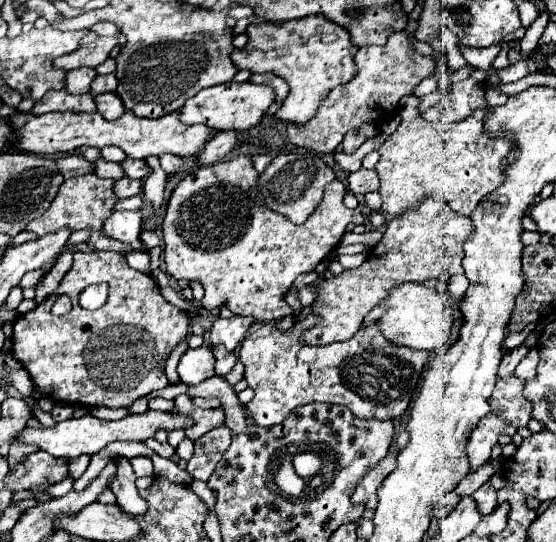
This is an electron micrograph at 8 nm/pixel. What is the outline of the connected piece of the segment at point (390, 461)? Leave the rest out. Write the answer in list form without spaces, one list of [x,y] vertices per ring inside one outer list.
[[[391,447],[389,455],[359,481],[359,485],[353,491],[355,505],[365,505],[365,509],[375,509],[375,505],[377,505],[377,489],[379,489],[381,481],[395,469],[397,453],[399,453],[399,449],[393,451],[393,447]]]

